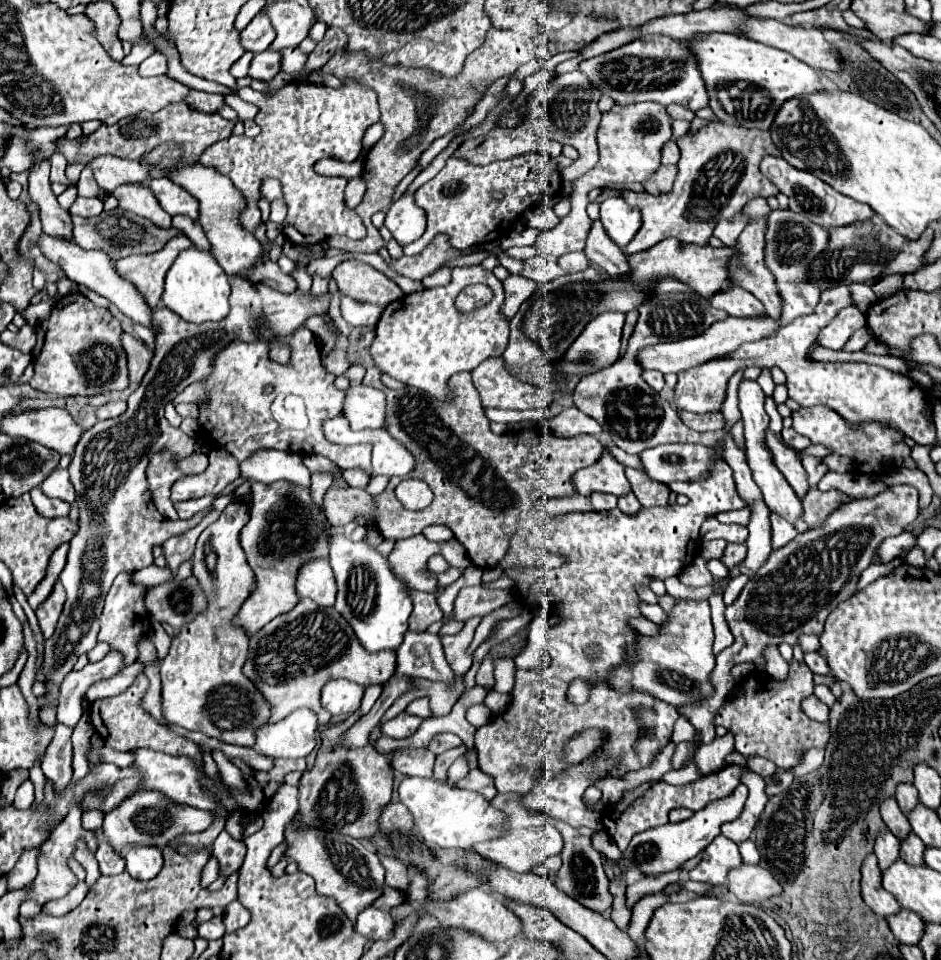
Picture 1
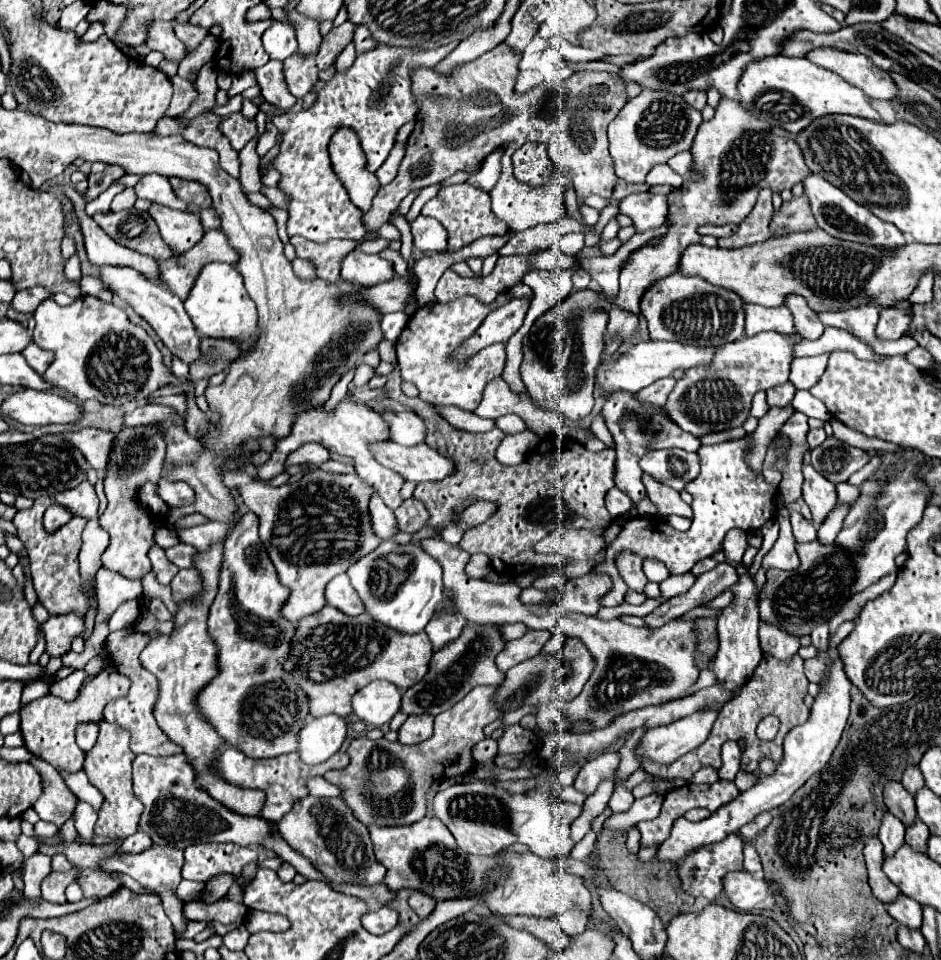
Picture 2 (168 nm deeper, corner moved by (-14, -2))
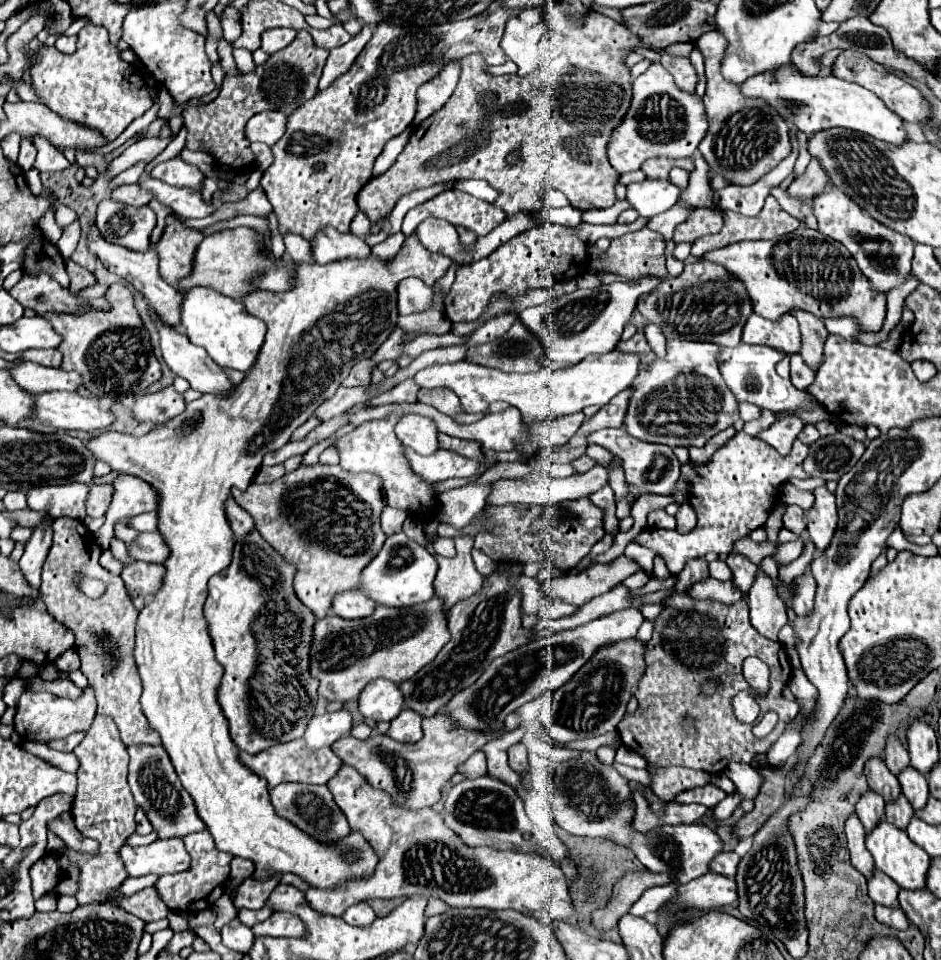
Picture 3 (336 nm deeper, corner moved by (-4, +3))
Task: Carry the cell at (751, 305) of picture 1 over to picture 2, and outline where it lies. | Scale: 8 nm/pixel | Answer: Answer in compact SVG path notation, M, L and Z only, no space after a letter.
M744 304L744 316L746 316L746 334L754 336L764 330L774 330L774 332L796 332L792 326L792 314L784 306L778 308L766 308L758 304Z

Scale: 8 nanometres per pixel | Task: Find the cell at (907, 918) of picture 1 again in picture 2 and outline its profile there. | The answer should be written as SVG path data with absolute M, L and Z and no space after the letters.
M900 894L900 900L892 902L892 906L888 906L888 914L892 914L892 918L910 928L910 930L920 930L922 928L922 906L912 900L912 898L906 898L904 894Z

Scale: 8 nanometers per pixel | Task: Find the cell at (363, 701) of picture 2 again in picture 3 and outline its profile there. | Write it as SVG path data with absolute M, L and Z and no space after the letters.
M376 679L360 693L360 713L372 721L392 721L404 707L402 691L388 679Z

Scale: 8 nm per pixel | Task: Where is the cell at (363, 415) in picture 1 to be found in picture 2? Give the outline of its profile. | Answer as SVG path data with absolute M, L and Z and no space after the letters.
M382 410L380 416L388 424L390 440L404 444L404 446L414 446L414 444L424 442L424 434L426 434L424 422L414 412Z

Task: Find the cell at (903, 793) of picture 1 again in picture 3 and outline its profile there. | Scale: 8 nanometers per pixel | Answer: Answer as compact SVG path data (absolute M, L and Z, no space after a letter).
M888 737L886 739L886 755L884 755L884 761L886 765L896 773L896 771L902 771L904 765L910 765L910 759L908 759L908 749L906 749L906 743L896 739L896 737Z

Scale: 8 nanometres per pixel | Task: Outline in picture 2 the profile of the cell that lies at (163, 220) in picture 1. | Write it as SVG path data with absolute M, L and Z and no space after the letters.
M152 202L148 214L156 220L164 242L172 246L174 254L192 248L204 236L204 228L200 224L198 214L174 210L156 202Z

